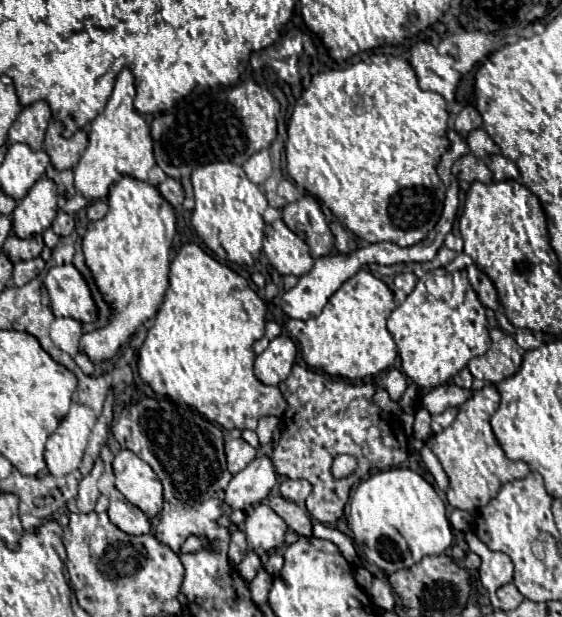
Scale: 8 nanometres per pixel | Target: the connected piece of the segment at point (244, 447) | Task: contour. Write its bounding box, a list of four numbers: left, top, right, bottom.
[226,438,256,474]

